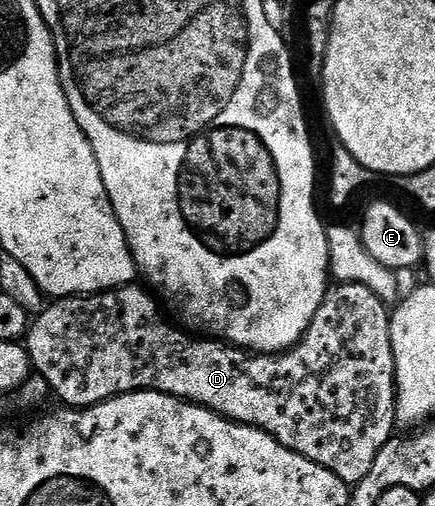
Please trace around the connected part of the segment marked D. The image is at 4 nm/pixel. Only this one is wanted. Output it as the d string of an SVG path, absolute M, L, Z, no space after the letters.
M337 283L329 287L316 312L313 314L309 326L304 331L302 339L292 348L279 354L253 354L251 351L229 344L219 338L201 338L196 334L189 334L183 327L175 323L167 324L160 317L156 309L157 301L147 296L137 286L110 288L106 292L94 292L87 296L65 296L49 303L31 321L26 333L26 347L28 356L32 359L35 375L41 376L47 382L49 389L61 400L61 405L70 408L89 408L94 404L101 404L112 396L125 396L127 392L161 392L167 396L177 396L179 400L189 400L191 404L200 404L224 416L227 420L234 420L238 424L250 424L254 428L261 428L270 433L282 446L310 458L310 462L318 462L326 470L330 470L340 480L349 486L354 486L366 474L370 474L370 466L374 466L374 458L378 458L378 450L391 440L397 431L396 422L396 367L394 366L393 350L390 346L390 319L389 309L383 300L364 285L351 283Z

